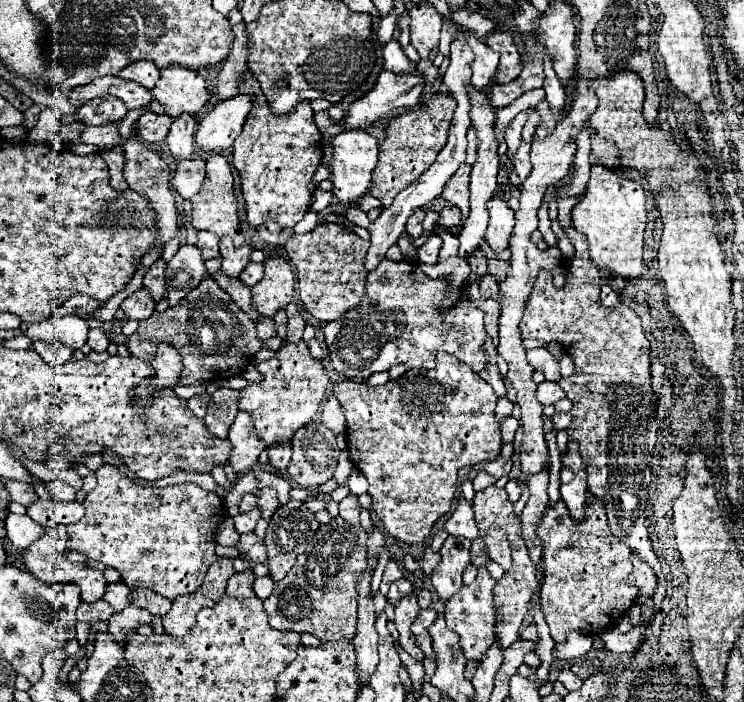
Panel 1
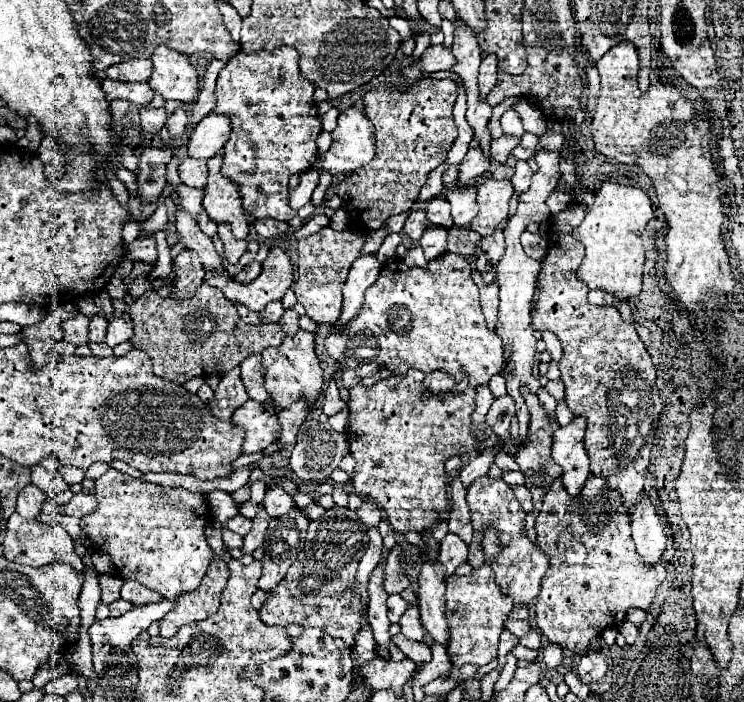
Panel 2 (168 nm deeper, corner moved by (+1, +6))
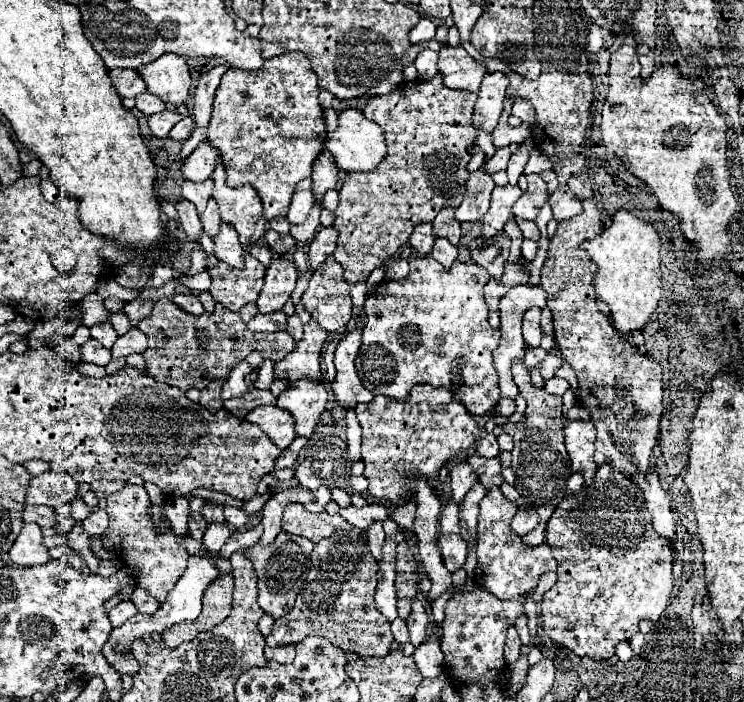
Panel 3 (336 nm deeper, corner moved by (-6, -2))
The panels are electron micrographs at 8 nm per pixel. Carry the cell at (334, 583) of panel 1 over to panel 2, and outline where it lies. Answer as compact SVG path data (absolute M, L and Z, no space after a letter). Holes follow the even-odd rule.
M334 506L318 520L310 522L304 550L288 568L278 588L268 594L260 610L260 618L266 624L300 624L302 628L320 628L334 638L342 638L346 646L354 644L354 634L362 624L358 616L362 602L352 588L358 560L366 552L366 540L368 528L350 508Z

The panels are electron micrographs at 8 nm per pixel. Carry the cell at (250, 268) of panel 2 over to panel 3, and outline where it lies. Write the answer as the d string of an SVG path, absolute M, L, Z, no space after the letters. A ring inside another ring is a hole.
M249 252L243 254L243 268L233 268L223 262L207 270L211 276L209 292L229 310L239 310L247 302L255 302L263 288L265 266Z

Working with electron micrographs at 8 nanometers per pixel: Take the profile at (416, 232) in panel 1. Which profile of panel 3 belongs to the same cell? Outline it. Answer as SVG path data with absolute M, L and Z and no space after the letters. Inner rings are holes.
M417 224L417 228L413 228L411 240L409 240L411 248L415 248L421 254L429 254L433 248L433 242L435 242L435 236L433 236L431 224Z

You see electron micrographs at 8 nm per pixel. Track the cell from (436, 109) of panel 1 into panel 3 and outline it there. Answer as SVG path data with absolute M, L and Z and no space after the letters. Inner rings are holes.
M441 74L431 80L403 82L391 94L373 96L363 108L363 116L377 122L385 132L387 154L381 164L371 172L349 172L345 176L343 188L339 190L339 206L335 210L333 228L339 232L337 248L333 258L341 264L343 276L349 286L367 280L369 274L385 264L399 248L409 242L409 234L421 222L433 222L441 208L457 208L465 194L465 184L469 180L467 164L471 160L467 148L475 144L477 130L471 126L471 114L477 94L449 90L441 82Z

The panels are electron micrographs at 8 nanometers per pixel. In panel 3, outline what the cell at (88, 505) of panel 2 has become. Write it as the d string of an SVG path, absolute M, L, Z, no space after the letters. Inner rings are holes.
M105 510L93 512L89 518L83 520L83 530L89 536L101 536L107 530L107 512Z

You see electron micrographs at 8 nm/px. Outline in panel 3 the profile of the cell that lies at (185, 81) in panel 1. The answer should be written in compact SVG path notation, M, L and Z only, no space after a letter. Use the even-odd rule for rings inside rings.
M163 54L157 60L137 68L147 92L159 96L163 102L185 104L191 90L191 76L187 62L177 54Z

